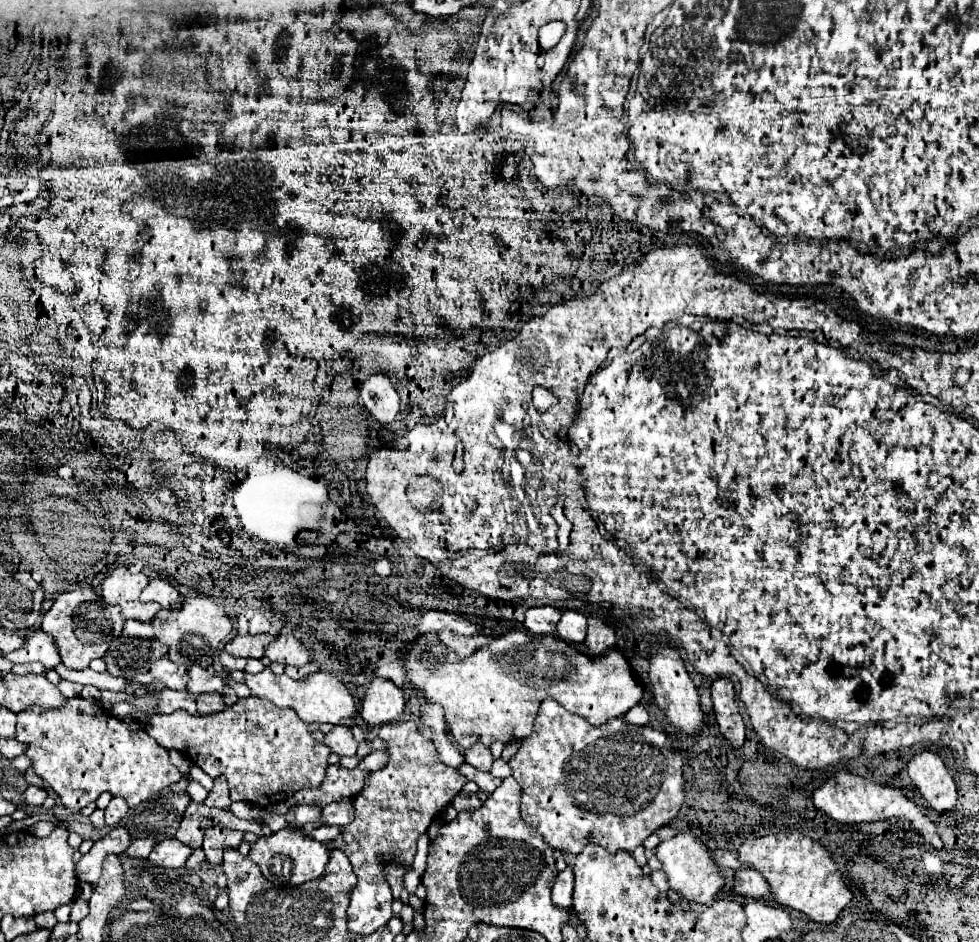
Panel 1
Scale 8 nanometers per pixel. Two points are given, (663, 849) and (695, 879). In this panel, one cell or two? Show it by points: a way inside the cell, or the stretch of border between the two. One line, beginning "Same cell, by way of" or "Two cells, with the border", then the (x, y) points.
Same cell, by way of (675, 869)

